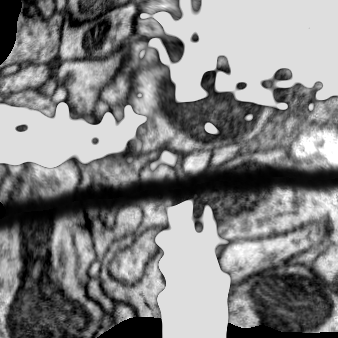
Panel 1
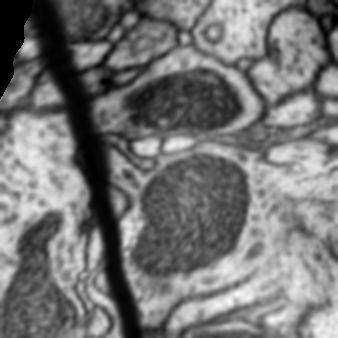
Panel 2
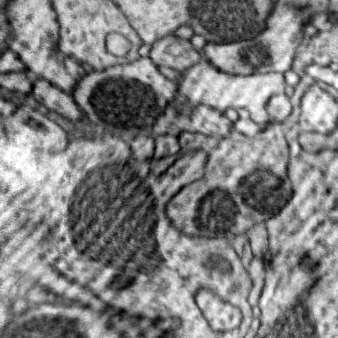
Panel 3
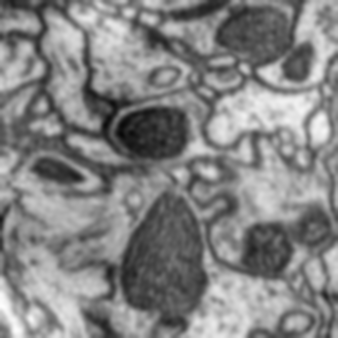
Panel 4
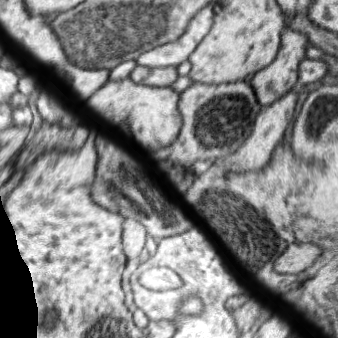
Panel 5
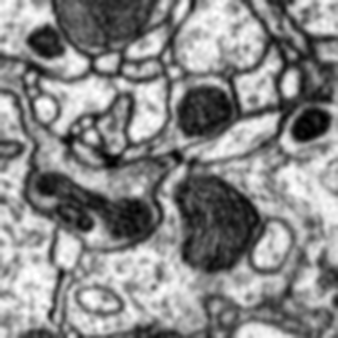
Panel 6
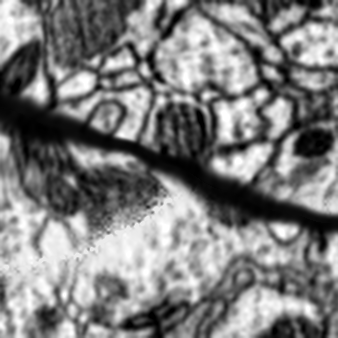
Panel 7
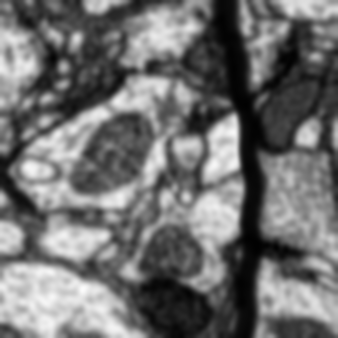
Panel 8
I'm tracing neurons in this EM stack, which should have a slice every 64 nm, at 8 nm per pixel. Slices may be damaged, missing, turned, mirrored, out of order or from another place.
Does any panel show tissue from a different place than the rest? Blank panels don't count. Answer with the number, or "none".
8

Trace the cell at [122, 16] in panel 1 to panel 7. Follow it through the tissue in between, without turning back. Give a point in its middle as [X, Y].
[3, 42]

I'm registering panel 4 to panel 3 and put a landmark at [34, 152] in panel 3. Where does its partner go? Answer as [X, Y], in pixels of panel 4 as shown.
[72, 200]

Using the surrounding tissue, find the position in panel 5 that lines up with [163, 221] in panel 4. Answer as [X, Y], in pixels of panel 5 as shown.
[235, 206]

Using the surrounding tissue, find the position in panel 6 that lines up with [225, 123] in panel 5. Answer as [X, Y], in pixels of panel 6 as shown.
[209, 113]

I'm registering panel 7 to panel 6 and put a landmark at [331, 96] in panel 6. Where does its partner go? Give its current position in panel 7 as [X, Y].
[328, 121]

